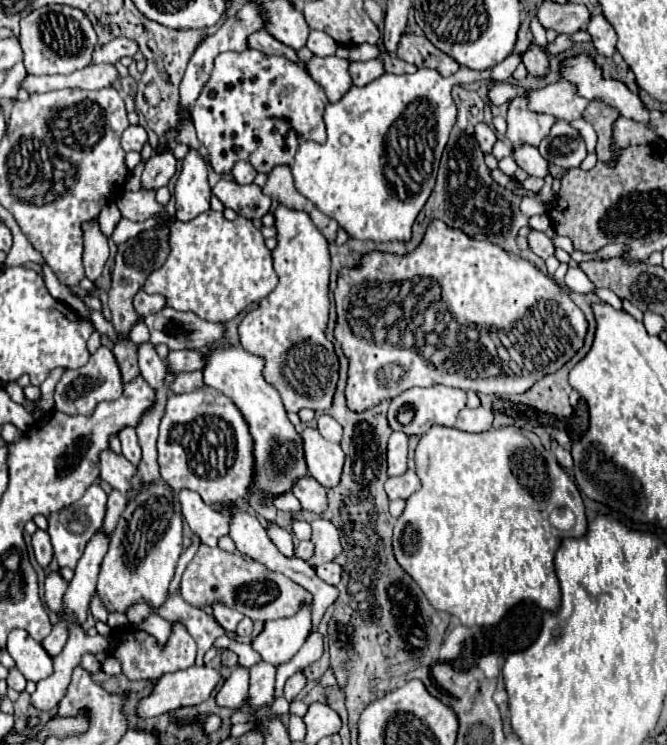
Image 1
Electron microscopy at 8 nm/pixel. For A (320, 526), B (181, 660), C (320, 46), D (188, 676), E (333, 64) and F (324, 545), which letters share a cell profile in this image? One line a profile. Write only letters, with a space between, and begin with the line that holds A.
A F
B
C
D
E

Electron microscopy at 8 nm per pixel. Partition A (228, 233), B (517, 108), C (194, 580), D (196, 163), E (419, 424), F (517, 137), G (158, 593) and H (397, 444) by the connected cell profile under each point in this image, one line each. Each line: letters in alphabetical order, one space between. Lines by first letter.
A
B F
C
D
E
G
H

